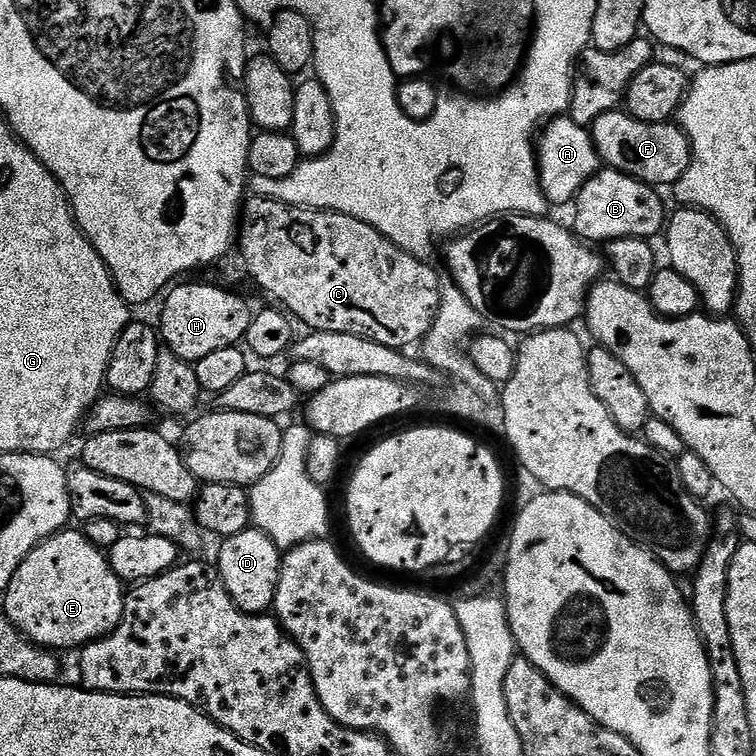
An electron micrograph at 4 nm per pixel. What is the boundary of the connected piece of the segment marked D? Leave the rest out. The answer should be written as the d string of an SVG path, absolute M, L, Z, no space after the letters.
M255 526L242 530L242 534L223 537L220 557L214 560L230 598L243 612L264 614L276 603L282 549Z

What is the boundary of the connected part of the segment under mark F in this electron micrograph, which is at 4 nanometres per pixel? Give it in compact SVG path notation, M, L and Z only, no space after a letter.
M617 110L602 114L602 118L590 125L590 131L601 161L609 168L634 177L641 184L677 184L692 161L692 147L687 134L672 122L638 122L638 118L629 116L627 111Z

